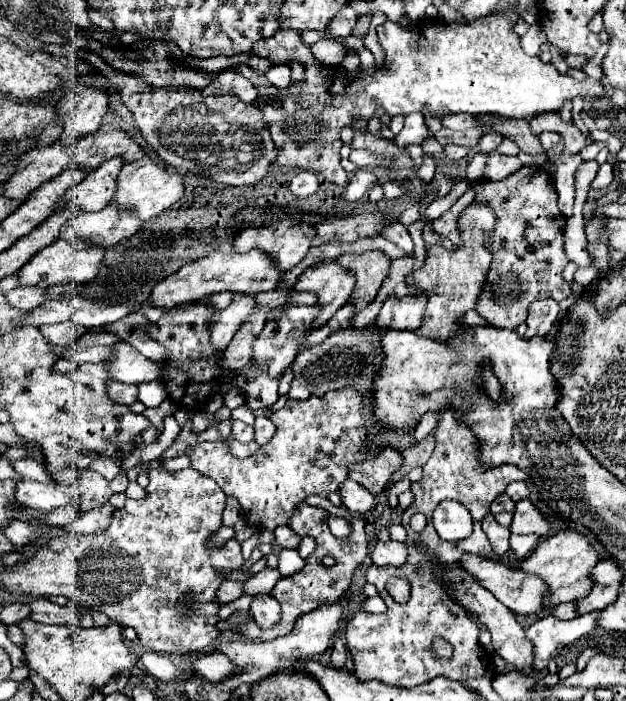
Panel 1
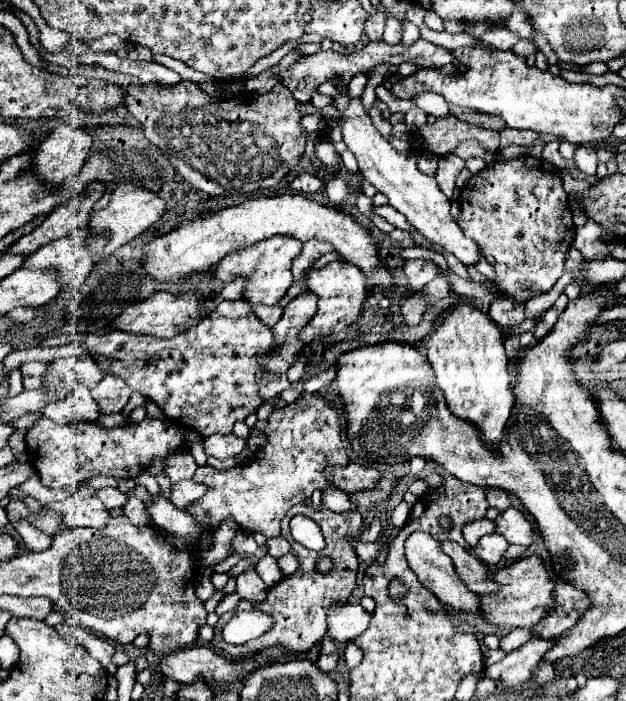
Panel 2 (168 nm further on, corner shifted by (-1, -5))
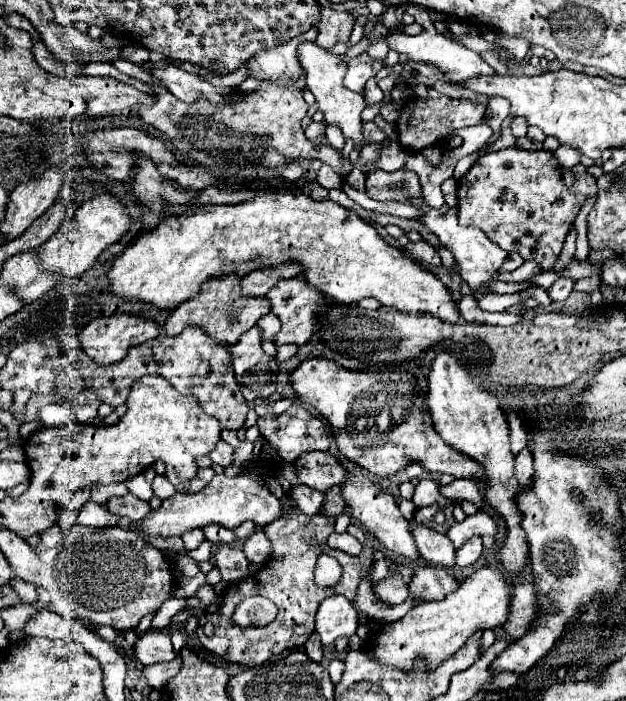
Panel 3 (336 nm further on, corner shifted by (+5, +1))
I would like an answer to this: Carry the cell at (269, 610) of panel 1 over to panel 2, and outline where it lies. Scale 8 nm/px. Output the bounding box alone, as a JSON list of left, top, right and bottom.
[236,567,268,603]

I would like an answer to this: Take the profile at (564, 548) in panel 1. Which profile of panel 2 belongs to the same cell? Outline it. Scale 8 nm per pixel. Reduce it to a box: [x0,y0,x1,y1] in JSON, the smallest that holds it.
[480,557,554,629]

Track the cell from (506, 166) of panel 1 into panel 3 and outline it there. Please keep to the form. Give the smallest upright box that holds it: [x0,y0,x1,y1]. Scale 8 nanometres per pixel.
[396,89,486,151]

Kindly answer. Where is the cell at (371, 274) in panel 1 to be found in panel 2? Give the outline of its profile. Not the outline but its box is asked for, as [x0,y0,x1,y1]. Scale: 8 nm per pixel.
[298,261,366,347]

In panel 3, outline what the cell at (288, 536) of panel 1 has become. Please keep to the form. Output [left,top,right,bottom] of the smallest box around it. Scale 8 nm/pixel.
[244,529,270,563]

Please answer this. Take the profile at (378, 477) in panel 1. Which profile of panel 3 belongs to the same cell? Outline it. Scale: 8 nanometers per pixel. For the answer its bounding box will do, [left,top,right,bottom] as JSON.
[296,451,348,493]

